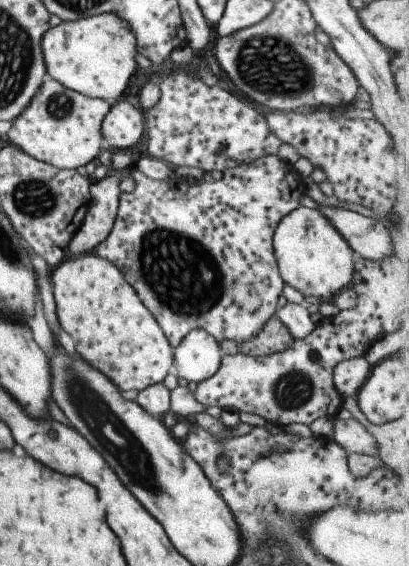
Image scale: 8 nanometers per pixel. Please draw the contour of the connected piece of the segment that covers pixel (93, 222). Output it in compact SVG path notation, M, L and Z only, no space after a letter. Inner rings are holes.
M111 170L103 179L91 182L87 213L84 215L79 229L75 232L75 235L73 235L67 246L71 258L93 252L95 246L101 243L101 240L105 239L105 236L109 233L118 206L120 192L117 185L119 185L119 181L125 176L126 172L127 170Z

